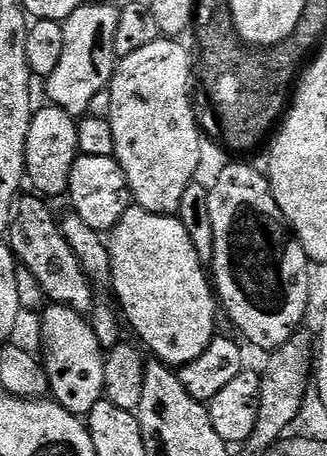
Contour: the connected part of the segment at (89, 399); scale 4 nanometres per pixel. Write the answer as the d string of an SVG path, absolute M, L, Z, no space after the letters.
M49 304L40 311L41 350L45 375L49 381L49 394L67 412L87 416L95 404L102 401L103 364L105 355L90 326L90 319L78 310L66 306Z

